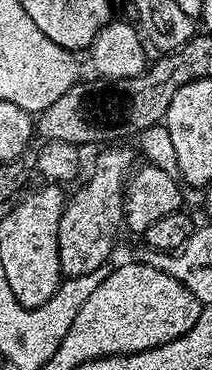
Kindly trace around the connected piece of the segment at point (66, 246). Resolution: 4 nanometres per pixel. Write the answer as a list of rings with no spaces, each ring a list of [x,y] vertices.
[[[106,149],[102,154],[97,154],[94,157],[94,168],[89,170],[87,176],[90,178],[86,182],[83,180],[77,186],[79,189],[75,191],[74,198],[71,201],[69,198],[63,204],[58,232],[58,255],[63,278],[90,277],[109,259],[110,252],[114,249],[118,224],[121,226],[124,221],[128,171],[136,165],[135,150],[131,149]]]

